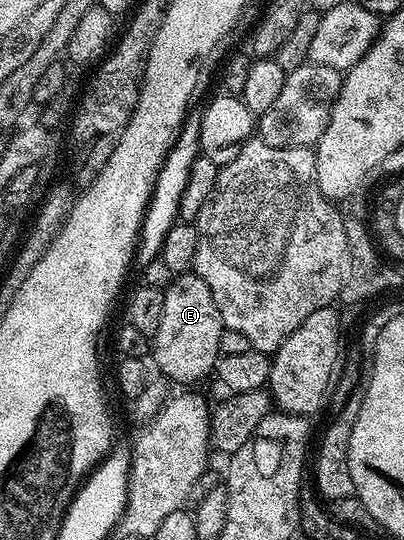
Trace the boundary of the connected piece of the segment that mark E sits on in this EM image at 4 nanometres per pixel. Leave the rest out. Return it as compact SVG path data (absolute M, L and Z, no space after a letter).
M188 271L178 274L163 294L165 311L161 314L161 327L157 327L157 335L153 338L155 369L172 383L199 381L210 369L212 372L216 368L221 356L219 344L225 326L217 303L213 303L213 291L209 291L205 279Z

